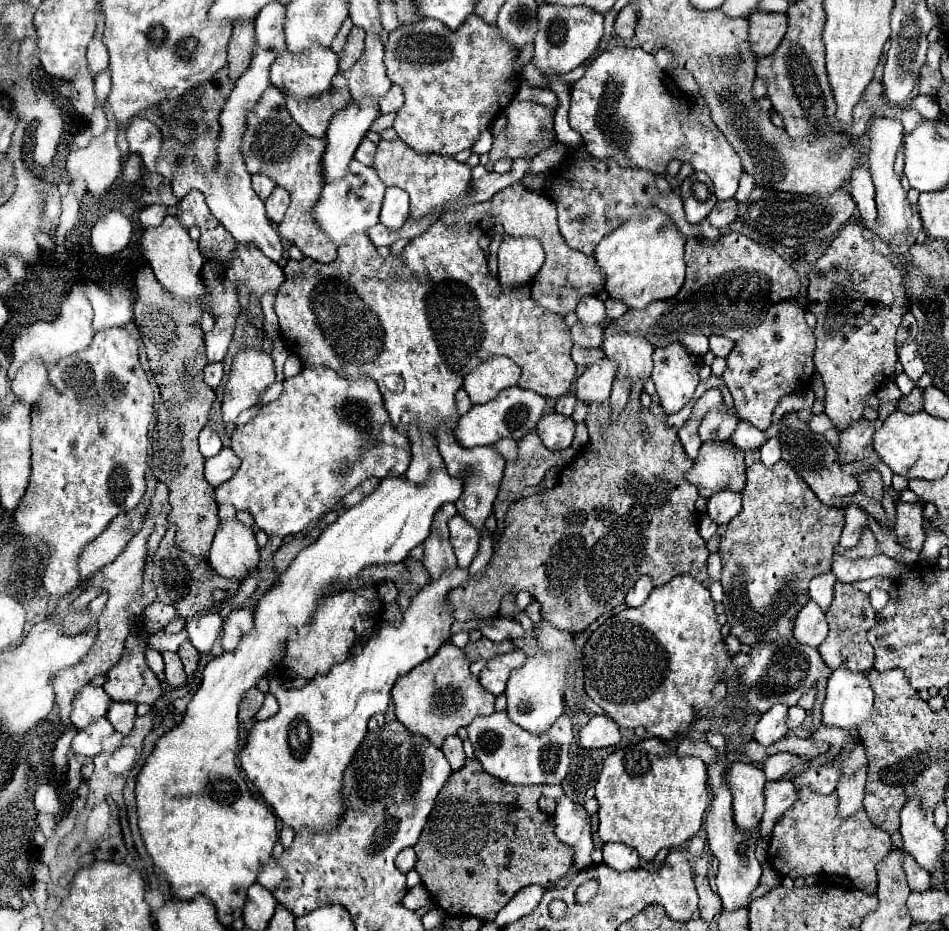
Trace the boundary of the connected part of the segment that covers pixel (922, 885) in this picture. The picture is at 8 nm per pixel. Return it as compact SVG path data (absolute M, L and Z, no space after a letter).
M903 853L903 869L905 869L911 891L929 889L929 873L923 867L919 867L919 863L909 853Z

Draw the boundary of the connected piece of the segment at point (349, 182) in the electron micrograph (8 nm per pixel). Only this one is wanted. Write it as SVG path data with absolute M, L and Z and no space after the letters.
M353 161L349 165L349 171L341 175L341 181L325 179L319 203L313 207L313 215L317 219L317 225L331 237L331 241L341 245L353 233L365 233L369 227L379 223L383 197L385 197L385 185L377 177L375 169Z

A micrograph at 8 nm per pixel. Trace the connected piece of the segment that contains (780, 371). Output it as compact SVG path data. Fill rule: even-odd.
M781 301L767 311L765 321L745 333L727 357L723 381L733 395L737 417L765 431L773 423L773 411L785 395L795 395L801 379L811 379L815 337L805 323L805 309L795 301Z

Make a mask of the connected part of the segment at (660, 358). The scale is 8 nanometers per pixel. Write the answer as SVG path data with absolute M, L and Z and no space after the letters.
M681 343L655 349L651 379L655 381L661 407L667 415L679 413L693 399L701 367L703 359L689 355Z

